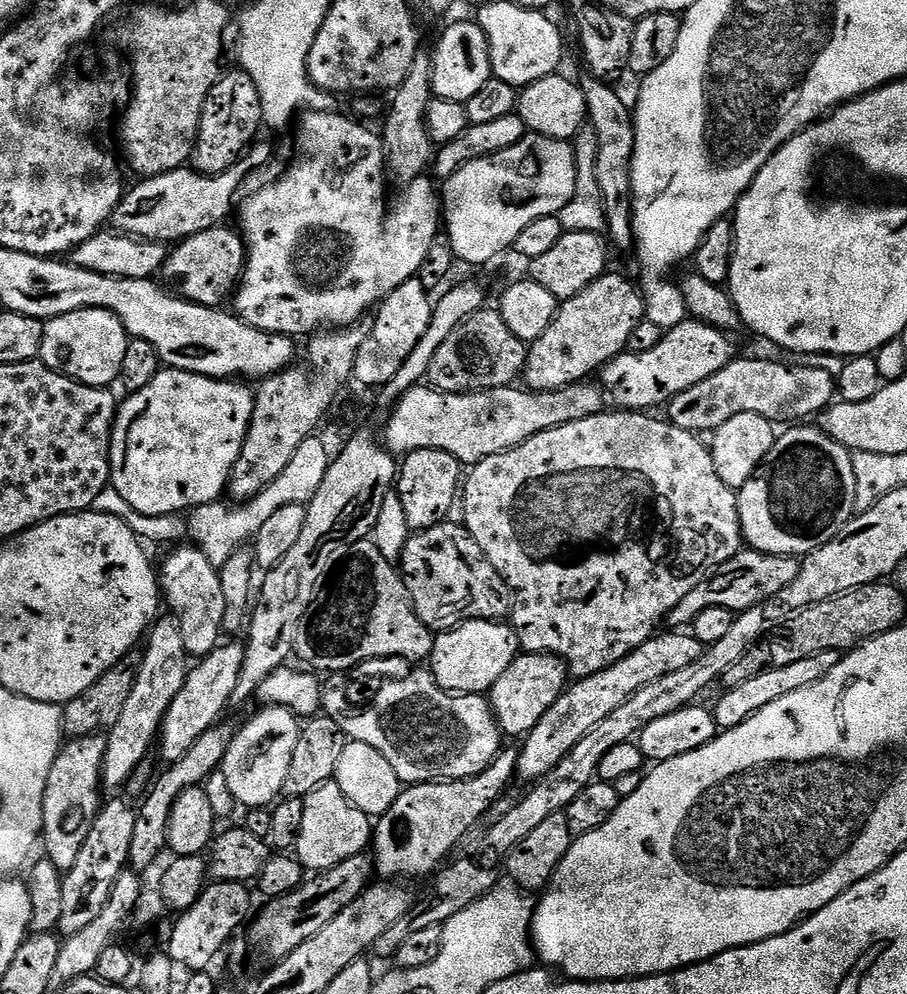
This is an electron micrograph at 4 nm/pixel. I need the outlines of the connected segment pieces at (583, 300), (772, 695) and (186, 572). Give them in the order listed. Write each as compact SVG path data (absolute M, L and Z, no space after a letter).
M599 276L582 294L574 294L574 298L563 301L557 307L554 322L546 326L546 334L542 338L531 341L528 349L528 360L524 363L523 383L534 392L553 392L571 384L578 384L589 379L591 372L599 373L604 365L616 359L627 349L630 334L634 334L634 326L645 319L644 294L624 276Z
M816 652L810 658L790 662L790 666L776 666L774 670L757 672L756 675L746 678L746 682L742 682L742 686L734 686L721 691L720 701L714 704L717 729L727 730L742 726L742 722L746 722L754 714L758 714L758 710L770 706L770 702L778 702L778 698L786 698L786 694L794 694L794 690L814 686L814 682L826 678L826 674L830 674L830 670L834 670L834 666L838 666L840 658L841 653L839 652Z
M197 546L177 547L162 568L162 596L183 625L185 648L189 657L203 658L216 651L225 635L226 597L222 595L220 573Z

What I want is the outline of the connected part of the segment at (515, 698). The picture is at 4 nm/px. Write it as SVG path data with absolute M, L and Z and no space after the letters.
M529 652L517 656L506 674L502 674L502 678L498 678L490 690L492 713L500 723L501 733L505 737L527 736L530 730L534 730L534 726L538 726L542 714L546 714L546 710L558 702L569 684L568 665L559 656L549 656L547 652Z

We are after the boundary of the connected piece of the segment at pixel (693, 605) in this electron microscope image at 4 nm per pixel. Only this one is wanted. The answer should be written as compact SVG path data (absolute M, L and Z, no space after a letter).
M741 550L737 556L716 569L707 580L698 582L698 586L694 586L694 590L690 590L690 594L686 594L686 598L682 598L678 606L674 606L667 623L676 630L687 629L692 620L698 618L702 610L710 610L710 606L722 606L731 612L742 613L747 608L774 598L778 590L786 590L786 586L790 586L790 582L794 582L794 578L800 573L800 566L801 561L795 556Z

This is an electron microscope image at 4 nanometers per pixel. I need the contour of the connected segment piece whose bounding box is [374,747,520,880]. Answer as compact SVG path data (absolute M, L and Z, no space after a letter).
M505 747L494 762L480 776L469 780L454 780L443 784L414 784L405 787L390 810L379 817L374 828L374 859L376 876L380 878L400 878L416 880L419 876L428 876L436 867L445 863L444 859L464 840L464 835L483 818L493 811L494 805L505 795L504 791L517 779L519 751L515 747Z

